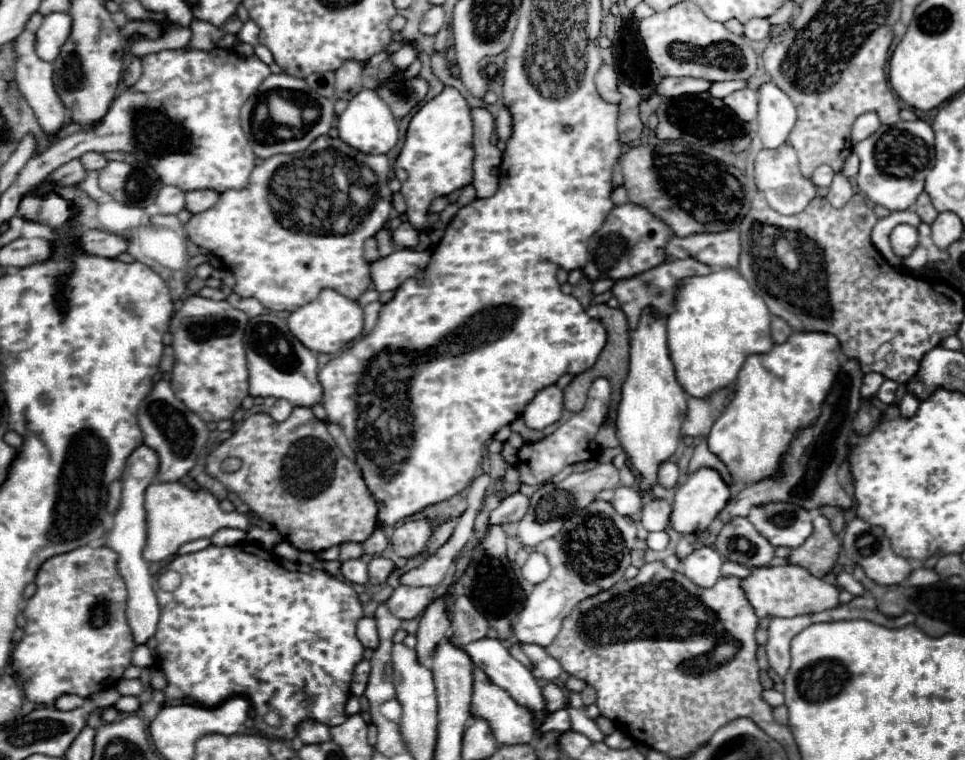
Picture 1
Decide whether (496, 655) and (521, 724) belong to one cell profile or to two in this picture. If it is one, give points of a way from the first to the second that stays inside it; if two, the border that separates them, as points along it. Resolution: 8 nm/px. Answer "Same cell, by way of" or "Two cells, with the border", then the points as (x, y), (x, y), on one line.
Two cells, with the border (474, 668), (484, 671), (485, 675), (493, 683), (505, 689), (519, 705), (529, 707), (535, 714), (534, 728), (536, 730)

